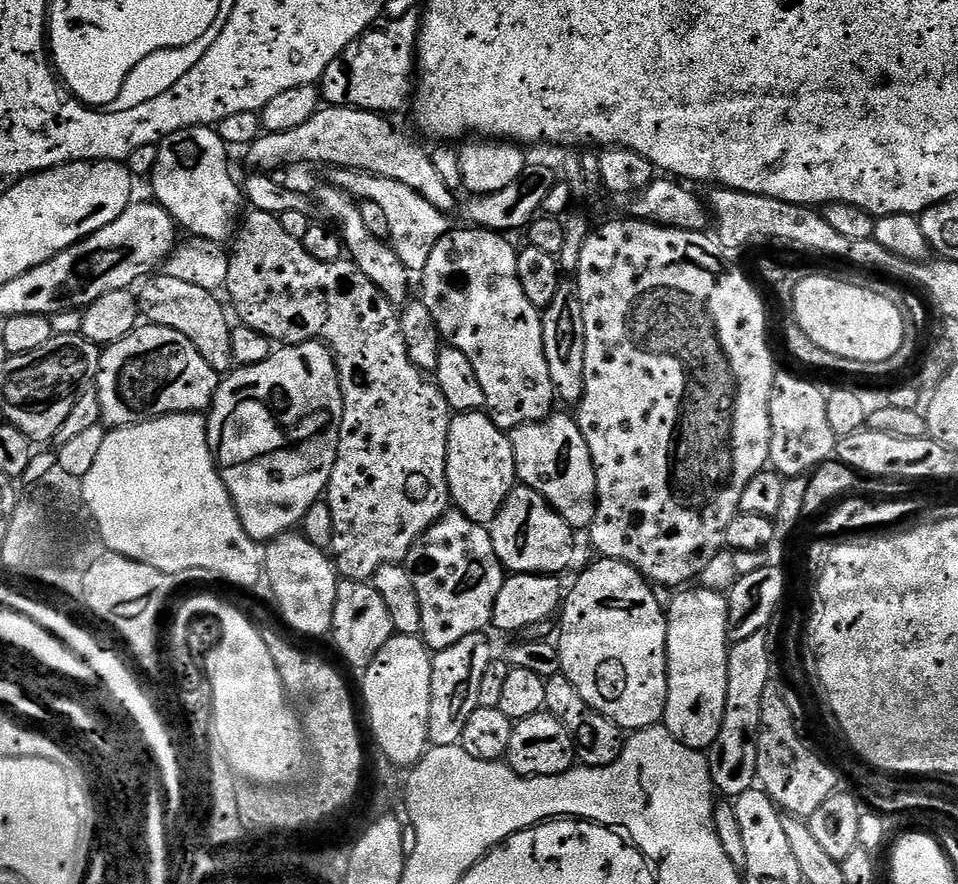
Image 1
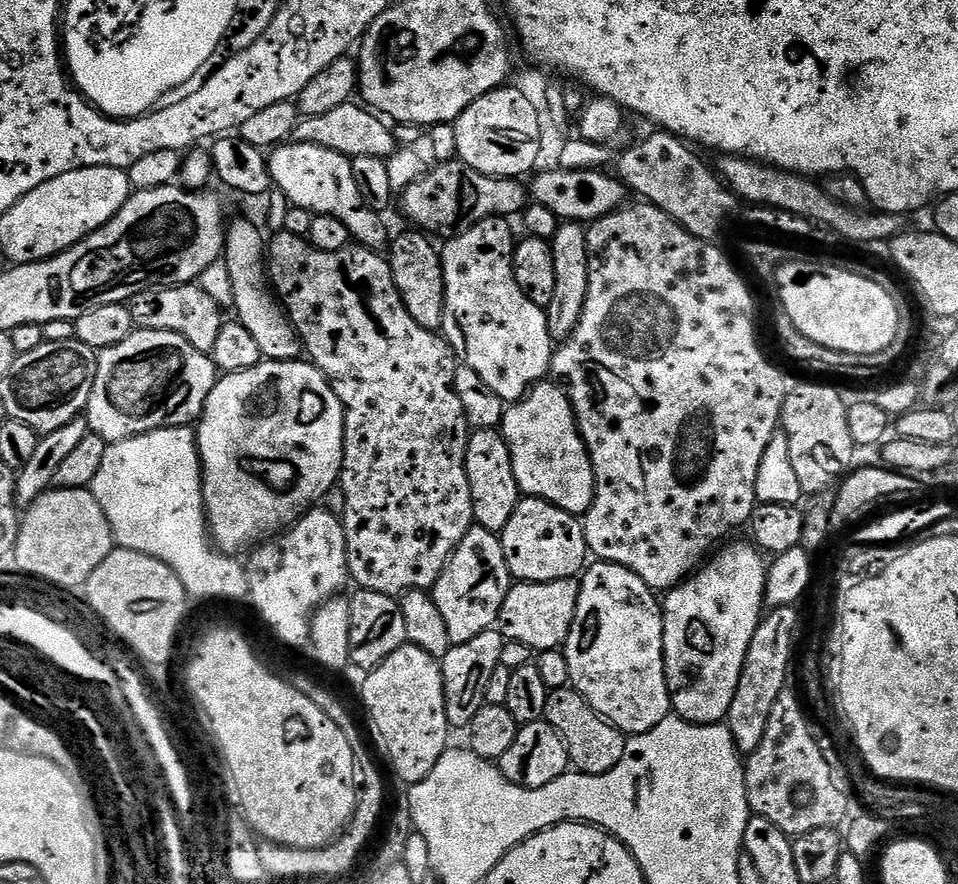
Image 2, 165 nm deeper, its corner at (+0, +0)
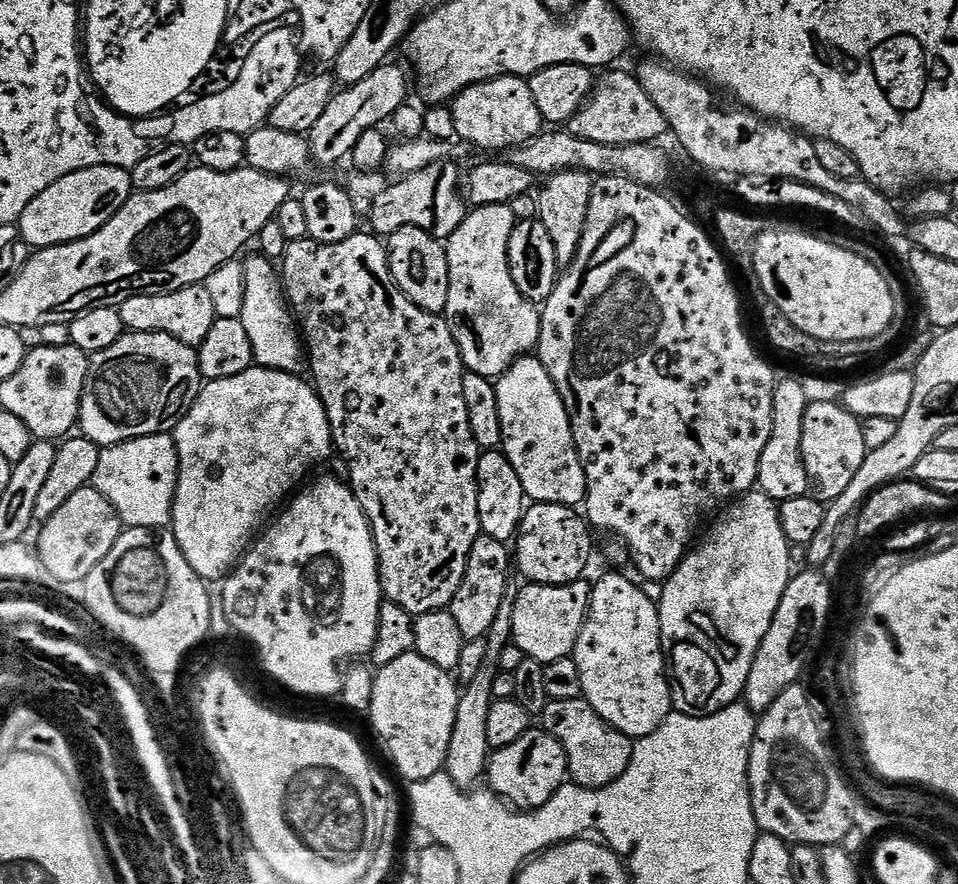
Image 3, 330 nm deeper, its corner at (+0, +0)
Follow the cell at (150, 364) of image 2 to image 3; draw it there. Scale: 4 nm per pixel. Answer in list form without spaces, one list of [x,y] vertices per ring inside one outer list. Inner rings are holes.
[[[128,332],[121,340],[114,342],[114,346],[95,353],[95,355],[91,357],[88,366],[88,384],[84,388],[84,397],[80,403],[79,431],[87,440],[92,440],[95,444],[100,445],[101,449],[112,448],[115,444],[121,444],[122,442],[133,440],[134,438],[171,433],[180,424],[180,419],[194,406],[201,387],[200,358],[197,349],[193,347],[193,345],[178,342],[178,338],[170,338],[170,334],[162,334],[161,332]]]

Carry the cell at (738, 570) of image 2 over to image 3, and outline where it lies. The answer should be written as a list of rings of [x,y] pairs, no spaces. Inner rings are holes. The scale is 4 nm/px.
[[[753,490],[739,497],[724,514],[712,533],[689,551],[672,577],[663,581],[664,593],[658,596],[660,641],[670,669],[672,707],[687,716],[709,716],[743,697],[758,646],[766,638],[778,602],[782,602],[782,594],[794,575],[792,550],[782,530],[777,501]]]

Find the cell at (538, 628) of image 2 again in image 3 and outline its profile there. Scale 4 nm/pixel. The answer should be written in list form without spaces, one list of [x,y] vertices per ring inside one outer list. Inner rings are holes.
[[[581,578],[572,584],[528,582],[519,589],[514,604],[511,643],[522,650],[527,659],[546,665],[575,653],[578,634],[582,634],[582,626],[586,622],[592,601],[592,584],[586,581],[587,579]]]

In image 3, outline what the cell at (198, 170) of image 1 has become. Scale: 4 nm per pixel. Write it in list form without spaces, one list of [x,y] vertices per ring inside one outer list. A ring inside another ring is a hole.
[[[252,256],[243,261],[246,278],[246,298],[242,298],[240,321],[246,326],[250,337],[253,361],[261,368],[289,372],[291,376],[307,373],[310,361],[305,341],[298,327],[298,321],[288,307],[284,295],[284,282],[281,273],[264,256]]]

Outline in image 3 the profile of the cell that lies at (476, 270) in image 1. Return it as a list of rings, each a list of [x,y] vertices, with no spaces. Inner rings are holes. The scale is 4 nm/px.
[[[511,204],[472,208],[465,215],[458,230],[454,230],[454,234],[446,241],[450,266],[450,298],[442,315],[458,342],[465,369],[479,376],[498,378],[506,370],[510,370],[514,361],[535,353],[536,343],[540,340],[541,309],[531,304],[520,293],[518,286],[514,286],[514,278],[508,265],[510,234],[515,230],[517,223]]]

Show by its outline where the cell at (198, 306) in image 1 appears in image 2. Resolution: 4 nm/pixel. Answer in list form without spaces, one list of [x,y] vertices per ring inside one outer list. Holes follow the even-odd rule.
[[[196,282],[179,284],[173,288],[147,288],[132,297],[130,307],[132,323],[137,329],[173,332],[186,338],[186,342],[190,342],[194,350],[209,354],[214,350],[218,330],[222,330],[222,326],[226,323],[225,317],[220,317],[222,315],[220,304],[214,302],[214,298],[210,298],[210,294],[206,294],[206,290],[202,290]]]

